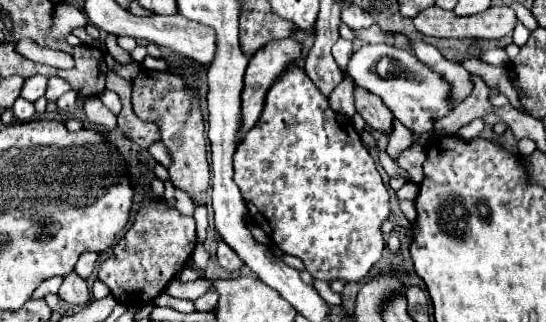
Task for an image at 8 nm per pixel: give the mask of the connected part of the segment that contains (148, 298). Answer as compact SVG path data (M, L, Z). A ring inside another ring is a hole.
M143 201L133 227L111 249L109 259L99 267L99 281L109 287L113 297L123 305L147 305L173 281L189 261L197 245L195 219L181 215L165 201Z

